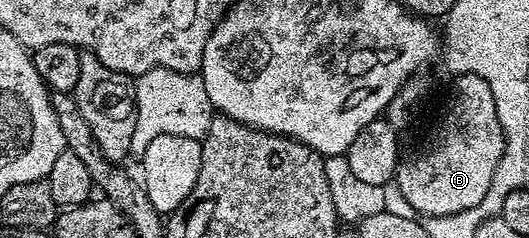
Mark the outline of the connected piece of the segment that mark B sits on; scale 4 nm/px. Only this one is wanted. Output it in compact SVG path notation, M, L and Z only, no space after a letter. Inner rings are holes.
M461 74L460 76L455 76L452 81L451 97L447 100L447 109L444 110L443 117L440 118L439 125L436 126L435 133L431 136L431 141L429 141L420 152L415 152L412 156L404 155L399 161L398 168L395 169L393 183L400 187L402 194L405 194L405 199L409 202L409 205L412 206L413 212L423 218L457 214L458 211L469 210L470 207L476 207L478 204L484 203L490 195L493 174L499 168L501 154L505 148L501 122L497 118L497 106L493 106L493 92L489 90L489 86L486 85L485 78L477 78L477 74Z

